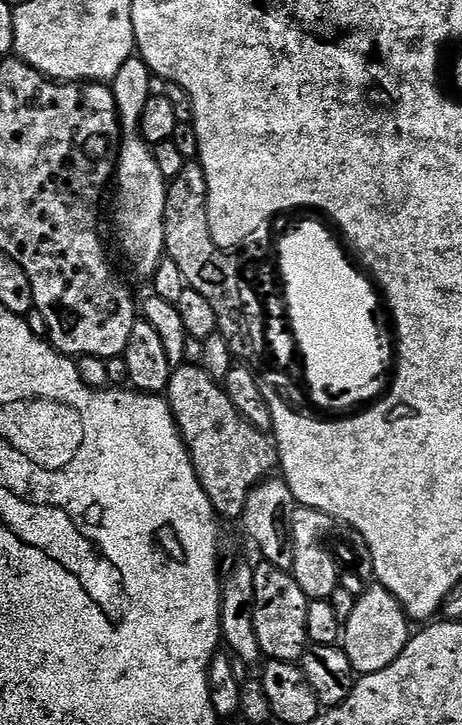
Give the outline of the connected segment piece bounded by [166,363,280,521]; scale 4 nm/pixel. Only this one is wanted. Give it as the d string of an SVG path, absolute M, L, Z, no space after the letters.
M179 365L168 383L166 399L212 509L225 521L239 521L244 515L246 498L250 498L250 489L277 471L280 453L273 437L265 429L246 422L234 410L234 402L230 402L223 387L201 366Z

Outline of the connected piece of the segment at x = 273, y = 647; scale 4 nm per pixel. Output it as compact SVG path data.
M267 562L255 565L252 621L254 634L258 634L260 651L268 660L299 661L309 645L306 634L308 602L308 596L302 594L302 586L298 586L291 572Z

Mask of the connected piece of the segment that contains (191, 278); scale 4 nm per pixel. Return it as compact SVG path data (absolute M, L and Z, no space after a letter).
M186 162L182 166L182 170L178 174L178 178L174 178L168 185L168 193L166 194L166 212L164 214L164 250L167 259L173 260L178 266L178 270L182 270L182 278L187 287L198 290L198 294L202 294L202 298L213 302L216 305L214 312L220 312L220 319L225 322L225 337L230 341L237 353L245 352L251 348L250 336L248 332L242 329L243 325L235 315L235 295L236 274L233 263L225 257L225 255L215 248L212 248L212 239L208 238L210 232L210 222L208 221L208 183L206 182L206 174L204 167L198 162Z

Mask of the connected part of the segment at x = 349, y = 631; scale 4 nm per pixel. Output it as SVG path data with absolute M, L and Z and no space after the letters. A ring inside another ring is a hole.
M377 583L365 588L355 599L356 605L349 620L342 624L342 647L346 658L350 658L350 666L360 676L378 674L378 670L386 670L386 666L390 666L390 662L394 662L394 658L406 650L410 639L410 617L394 594Z

